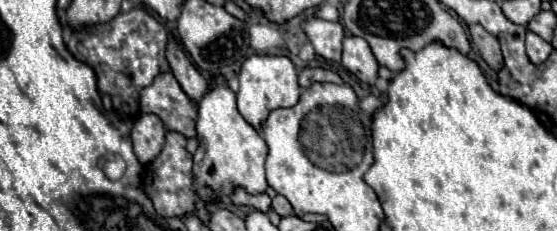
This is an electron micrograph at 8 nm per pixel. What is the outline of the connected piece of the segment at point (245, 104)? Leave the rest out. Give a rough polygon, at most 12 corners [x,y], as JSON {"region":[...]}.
{"region":[[251,55],[239,113],[257,131],[301,95],[287,57]]}

